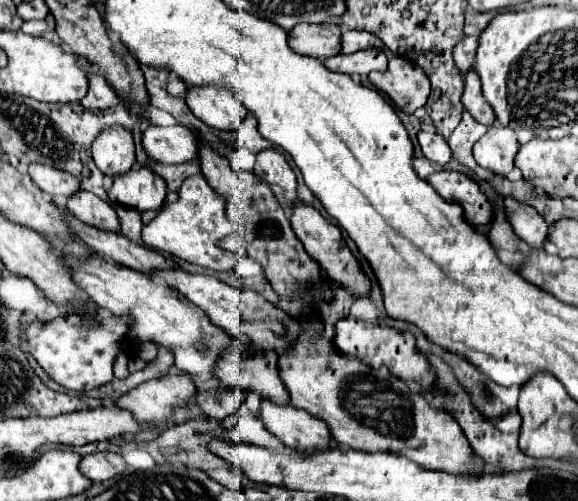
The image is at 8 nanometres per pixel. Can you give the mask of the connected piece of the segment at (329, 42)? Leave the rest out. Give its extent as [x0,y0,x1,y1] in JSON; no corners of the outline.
[289,24,341,58]

